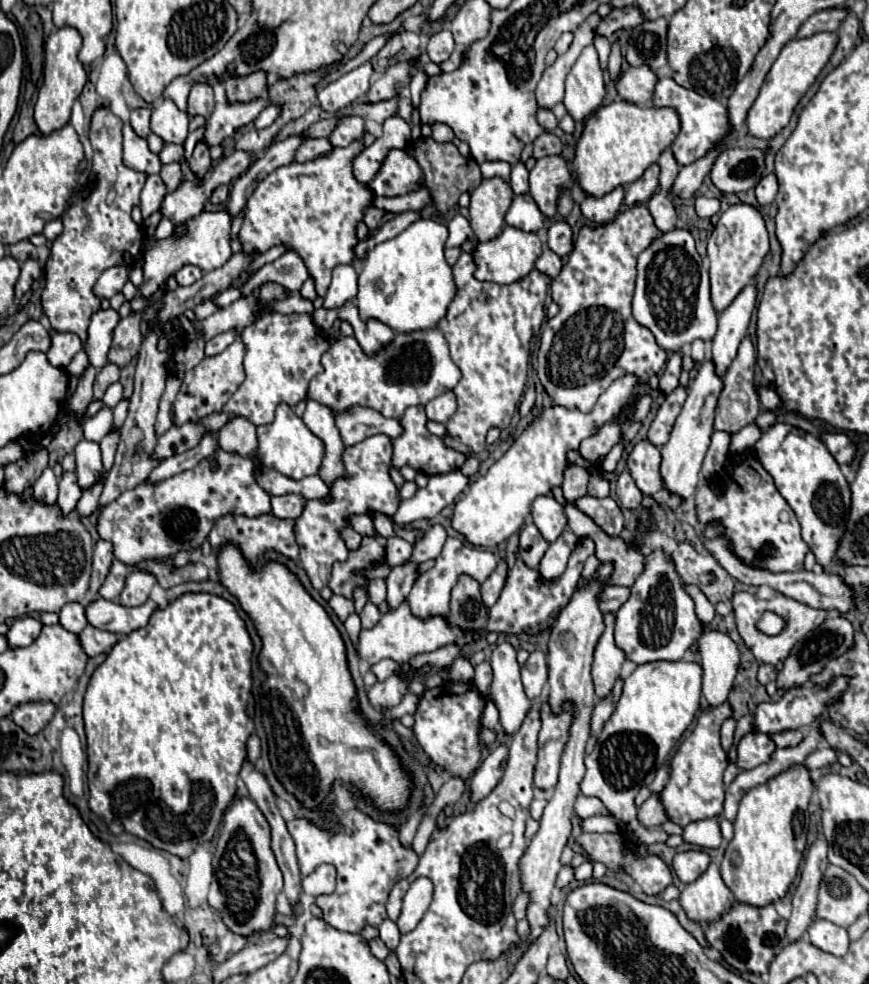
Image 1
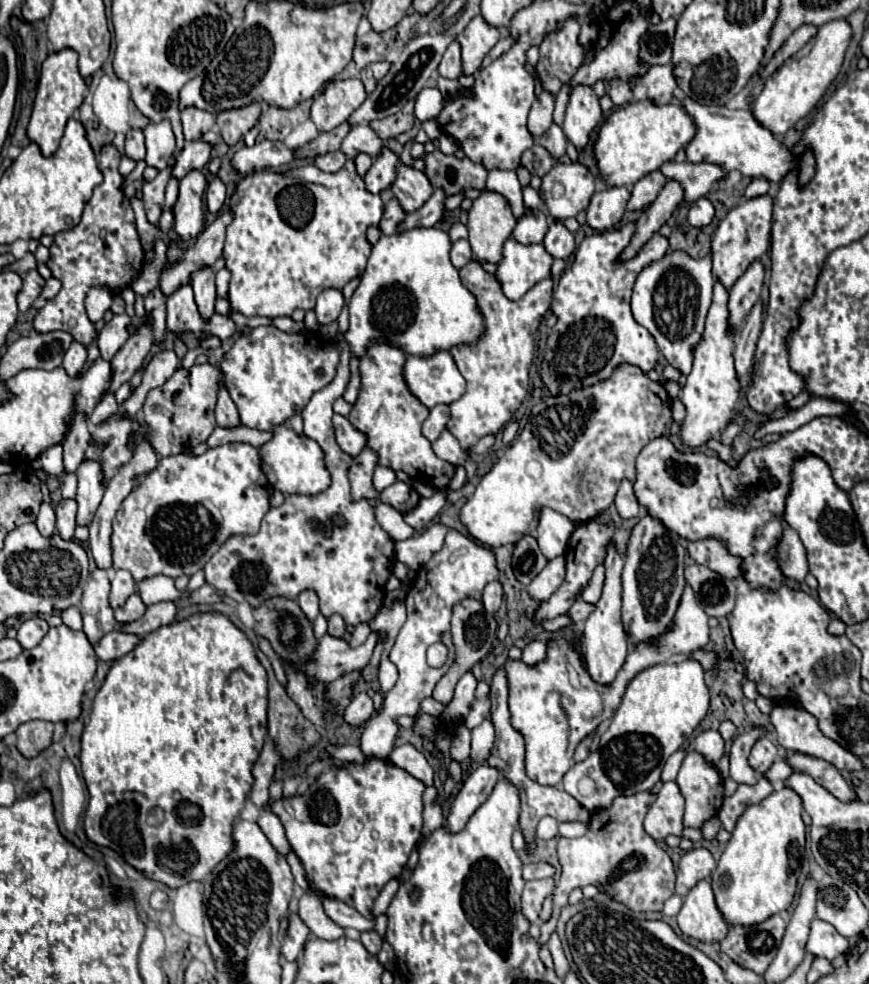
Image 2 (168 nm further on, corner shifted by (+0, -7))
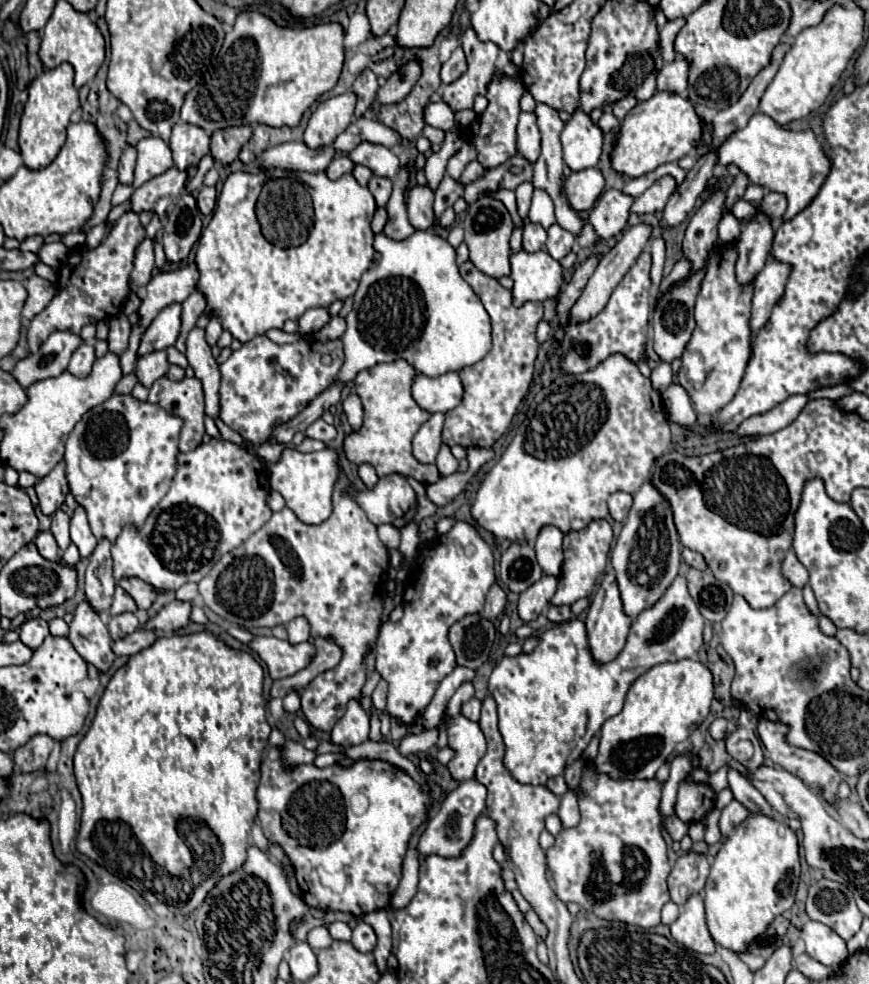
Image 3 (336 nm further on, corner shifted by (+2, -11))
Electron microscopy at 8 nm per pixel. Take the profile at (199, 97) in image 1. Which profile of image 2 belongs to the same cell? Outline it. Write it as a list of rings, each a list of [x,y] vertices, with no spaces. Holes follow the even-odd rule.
[[[185,107],[181,111],[181,121],[183,121],[183,133],[185,139],[199,139],[205,131],[213,129],[215,125],[215,115],[211,115],[209,111],[197,109],[197,107]]]

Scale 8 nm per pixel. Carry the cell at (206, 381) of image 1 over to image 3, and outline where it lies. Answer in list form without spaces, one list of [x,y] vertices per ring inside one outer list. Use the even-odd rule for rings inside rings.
[[[161,377],[151,385],[147,401],[161,405],[165,411],[179,415],[185,421],[183,431],[179,433],[179,449],[183,453],[201,445],[201,439],[205,435],[205,403],[203,387],[197,377],[185,377],[181,381]]]

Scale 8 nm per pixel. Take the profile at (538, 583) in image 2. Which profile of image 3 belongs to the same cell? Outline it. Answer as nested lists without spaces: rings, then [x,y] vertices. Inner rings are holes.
[[[543,575],[543,579],[539,579],[539,583],[531,585],[527,591],[523,591],[519,595],[519,603],[517,603],[519,617],[525,623],[537,619],[537,615],[543,613],[543,609],[549,605],[555,591],[557,591],[557,579]]]

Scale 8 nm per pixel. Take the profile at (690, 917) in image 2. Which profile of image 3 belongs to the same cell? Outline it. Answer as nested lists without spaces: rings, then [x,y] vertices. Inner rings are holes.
[[[691,895],[691,899],[681,907],[681,915],[671,925],[671,935],[677,943],[683,943],[695,953],[715,953],[717,945],[707,931],[701,895]]]

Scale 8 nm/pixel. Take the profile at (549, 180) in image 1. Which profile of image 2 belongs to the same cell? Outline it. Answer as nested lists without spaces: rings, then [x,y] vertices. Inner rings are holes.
[[[555,163],[553,169],[543,177],[539,189],[541,201],[545,203],[549,215],[557,221],[585,211],[593,193],[593,175],[581,163]]]

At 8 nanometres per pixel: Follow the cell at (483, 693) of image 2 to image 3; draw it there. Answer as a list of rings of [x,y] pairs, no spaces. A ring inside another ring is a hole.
[[[469,699],[467,703],[463,703],[461,707],[461,715],[467,717],[469,721],[479,721],[479,711],[481,711],[481,701],[479,699]]]

